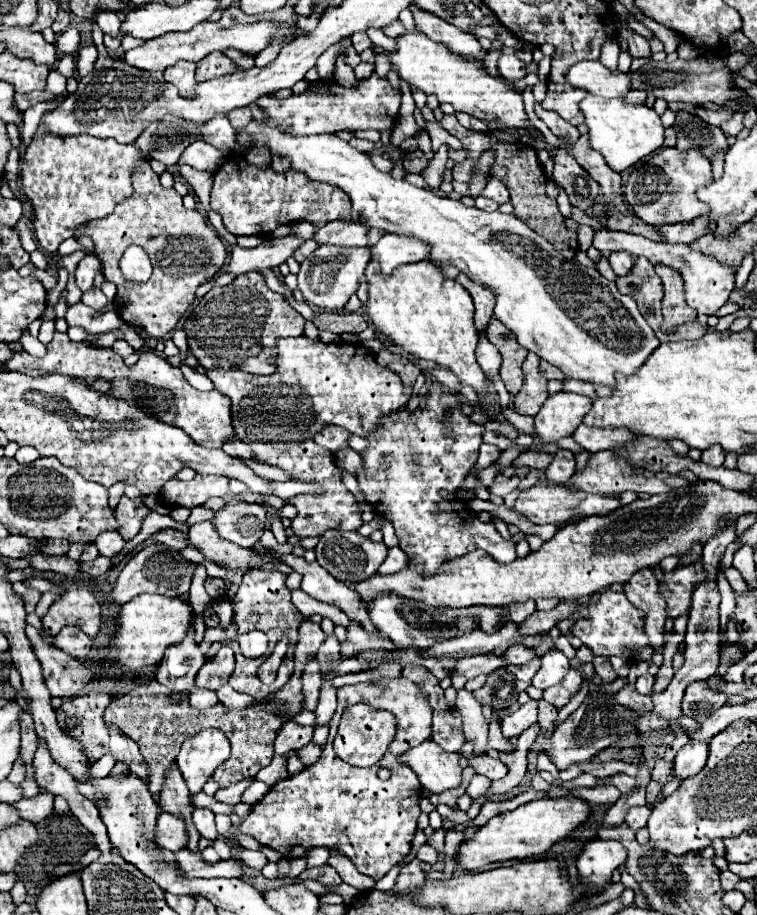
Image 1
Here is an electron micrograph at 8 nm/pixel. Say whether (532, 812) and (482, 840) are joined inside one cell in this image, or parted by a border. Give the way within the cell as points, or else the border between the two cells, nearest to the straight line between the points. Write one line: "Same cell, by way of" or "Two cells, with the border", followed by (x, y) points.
Same cell, by way of (488, 837)

